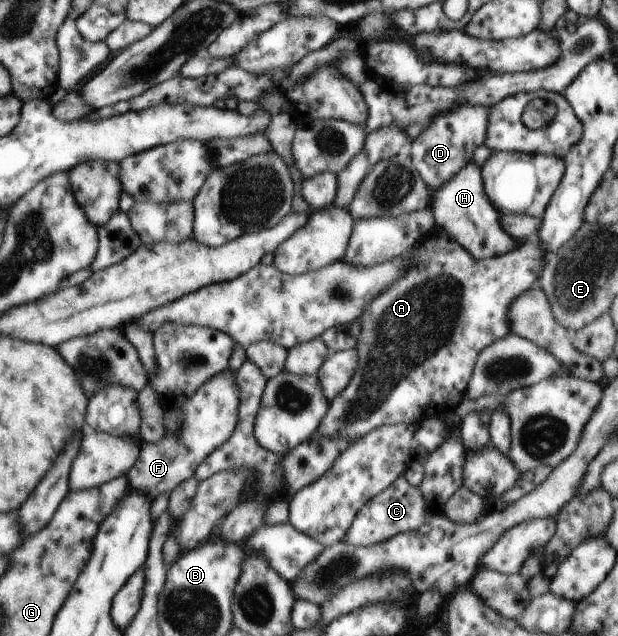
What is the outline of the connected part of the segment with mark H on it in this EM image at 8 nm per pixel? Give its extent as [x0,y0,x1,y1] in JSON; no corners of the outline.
[428,161,521,258]

